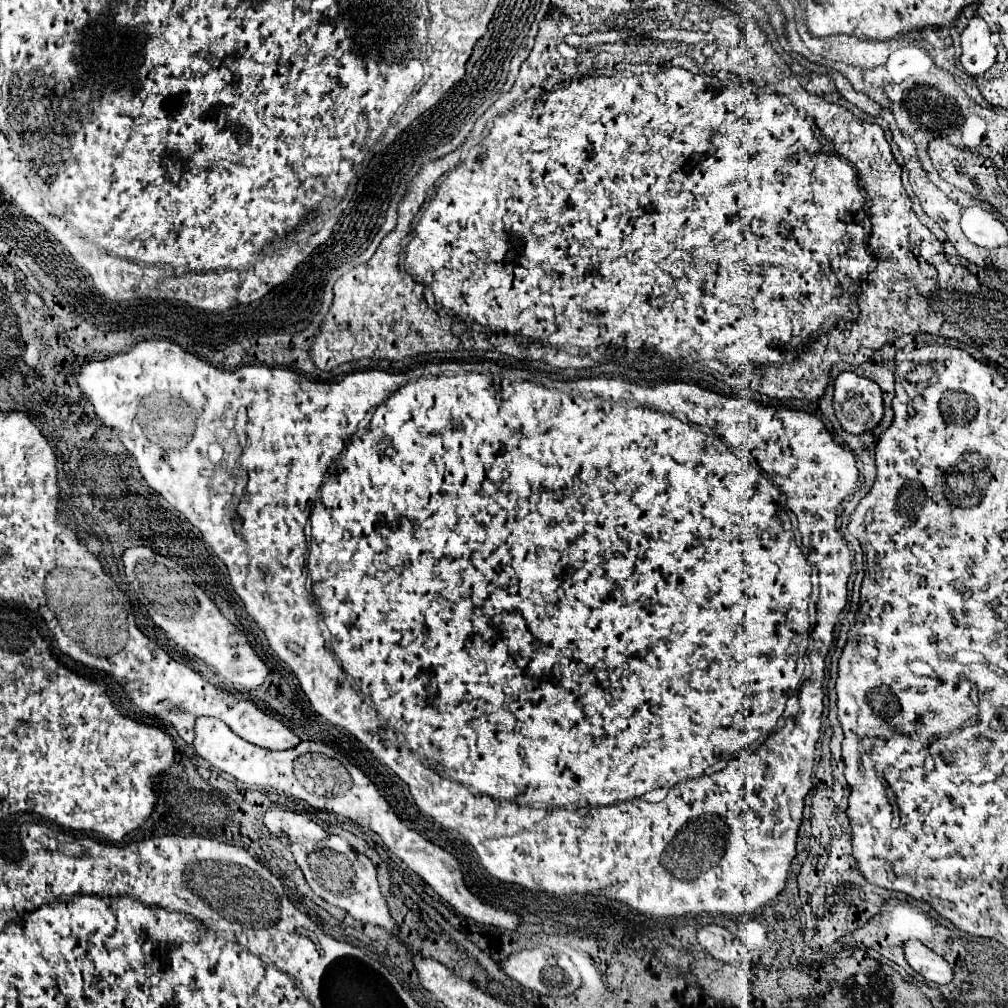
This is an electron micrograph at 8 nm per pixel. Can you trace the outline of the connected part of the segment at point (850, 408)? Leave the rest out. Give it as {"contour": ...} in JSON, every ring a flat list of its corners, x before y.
{"contour":[[841,372,835,380,833,408,847,432,863,434,883,418,883,392,873,380,855,372]]}

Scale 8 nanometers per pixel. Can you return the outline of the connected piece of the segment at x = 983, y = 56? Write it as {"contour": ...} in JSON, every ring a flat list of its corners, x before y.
{"contour":[[973,16,969,26,961,34,961,44,963,44,963,54,961,54,961,64,967,74,981,76,985,74,997,58,997,48,995,48,995,38,989,28,989,24]]}

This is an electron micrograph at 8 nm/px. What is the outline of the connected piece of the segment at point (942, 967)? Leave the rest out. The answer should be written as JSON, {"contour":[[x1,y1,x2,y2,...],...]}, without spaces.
{"contour":[[919,940,905,942,905,958,911,964,911,968,923,974,923,978,929,982,949,984,953,980,953,966]]}

